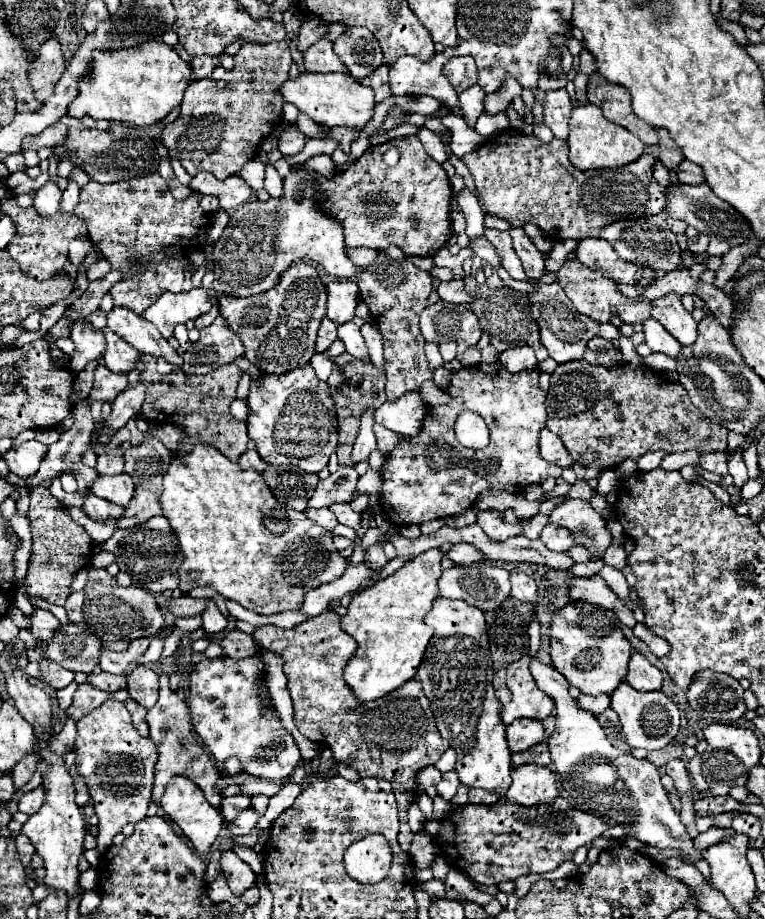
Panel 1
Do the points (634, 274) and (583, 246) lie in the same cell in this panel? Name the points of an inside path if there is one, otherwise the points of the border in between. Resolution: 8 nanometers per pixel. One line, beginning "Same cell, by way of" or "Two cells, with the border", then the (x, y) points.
Same cell, by way of (602, 259)

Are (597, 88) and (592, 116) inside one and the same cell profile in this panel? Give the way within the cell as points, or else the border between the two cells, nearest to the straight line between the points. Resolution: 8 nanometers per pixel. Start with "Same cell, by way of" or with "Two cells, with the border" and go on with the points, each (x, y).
Two cells, with the border (589, 102), (600, 107), (606, 119), (628, 129), (630, 133), (633, 133), (645, 145)

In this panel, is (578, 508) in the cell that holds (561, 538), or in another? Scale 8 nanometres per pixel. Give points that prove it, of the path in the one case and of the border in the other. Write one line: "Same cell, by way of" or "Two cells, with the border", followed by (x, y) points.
Two cells, with the border (549, 522), (552, 525), (565, 527), (566, 529), (572, 531), (572, 535), (574, 535), (577, 544)

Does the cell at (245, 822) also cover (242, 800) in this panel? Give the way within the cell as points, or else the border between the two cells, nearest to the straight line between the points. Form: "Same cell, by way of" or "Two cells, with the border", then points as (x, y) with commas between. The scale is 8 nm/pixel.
Two cells, with the border (226, 823), (233, 821), (238, 815), (240, 815), (240, 813), (243, 813), (244, 811), (247, 811), (248, 809), (250, 809), (250, 807), (252, 807)

